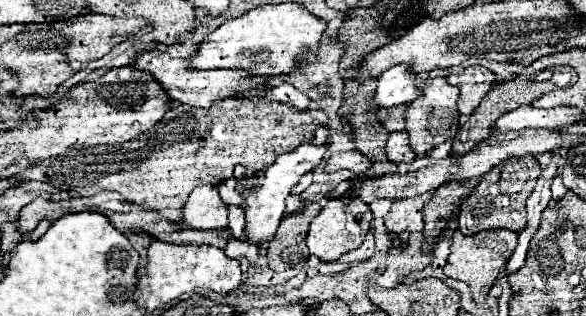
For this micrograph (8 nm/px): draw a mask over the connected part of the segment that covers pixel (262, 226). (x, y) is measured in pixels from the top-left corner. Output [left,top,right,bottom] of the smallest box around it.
[245,140,327,244]

